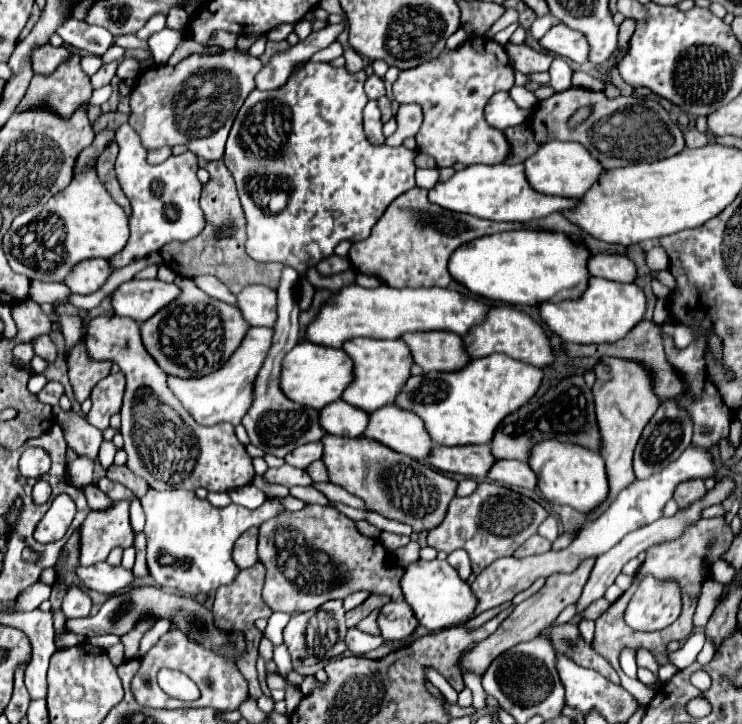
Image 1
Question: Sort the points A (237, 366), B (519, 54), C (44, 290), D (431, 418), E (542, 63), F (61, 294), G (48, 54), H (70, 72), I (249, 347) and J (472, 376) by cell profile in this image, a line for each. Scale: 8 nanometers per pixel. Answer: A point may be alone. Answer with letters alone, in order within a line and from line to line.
A I
B E
C F
D J
G
H

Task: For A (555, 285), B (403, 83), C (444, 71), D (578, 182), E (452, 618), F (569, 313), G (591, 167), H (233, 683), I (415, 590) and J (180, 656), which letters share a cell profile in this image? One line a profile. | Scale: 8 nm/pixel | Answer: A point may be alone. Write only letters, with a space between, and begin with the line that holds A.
A
B C
D G
E I
F
H J

